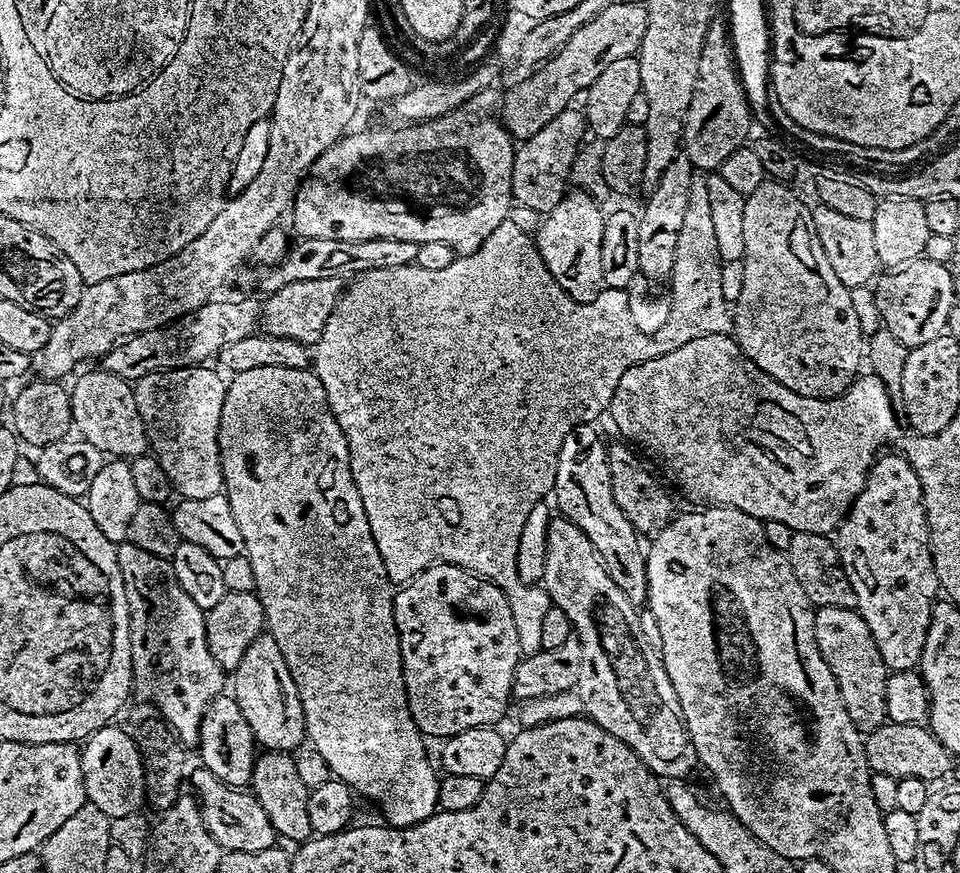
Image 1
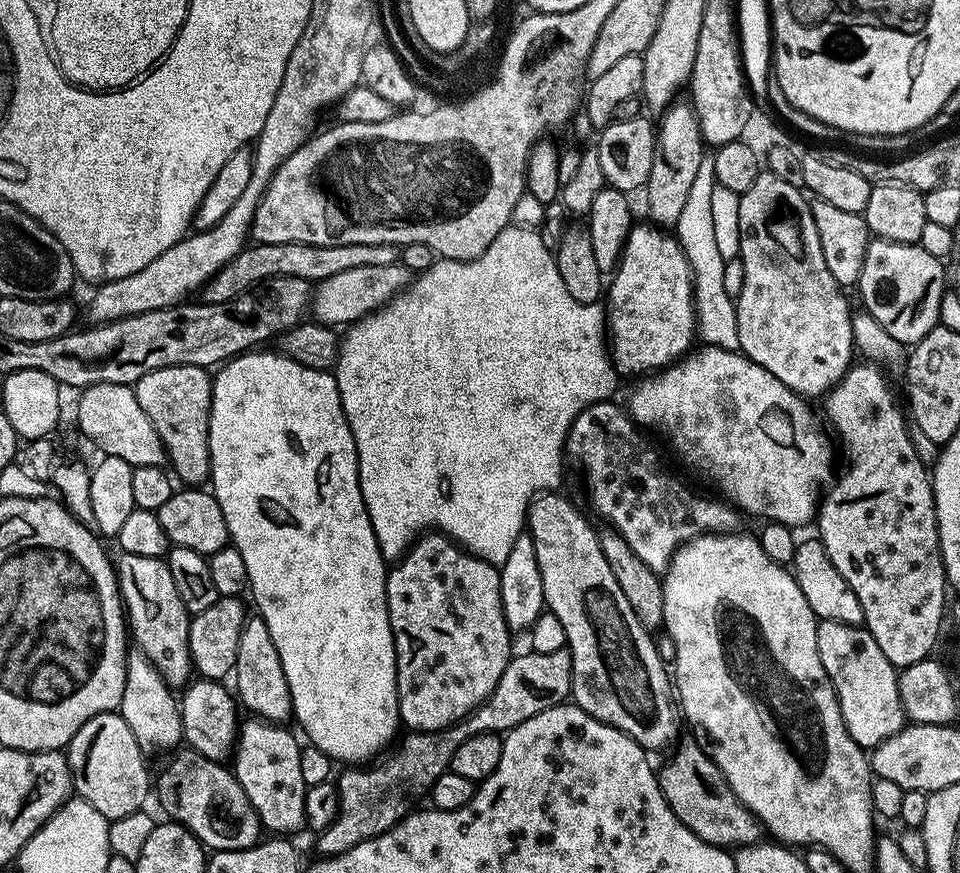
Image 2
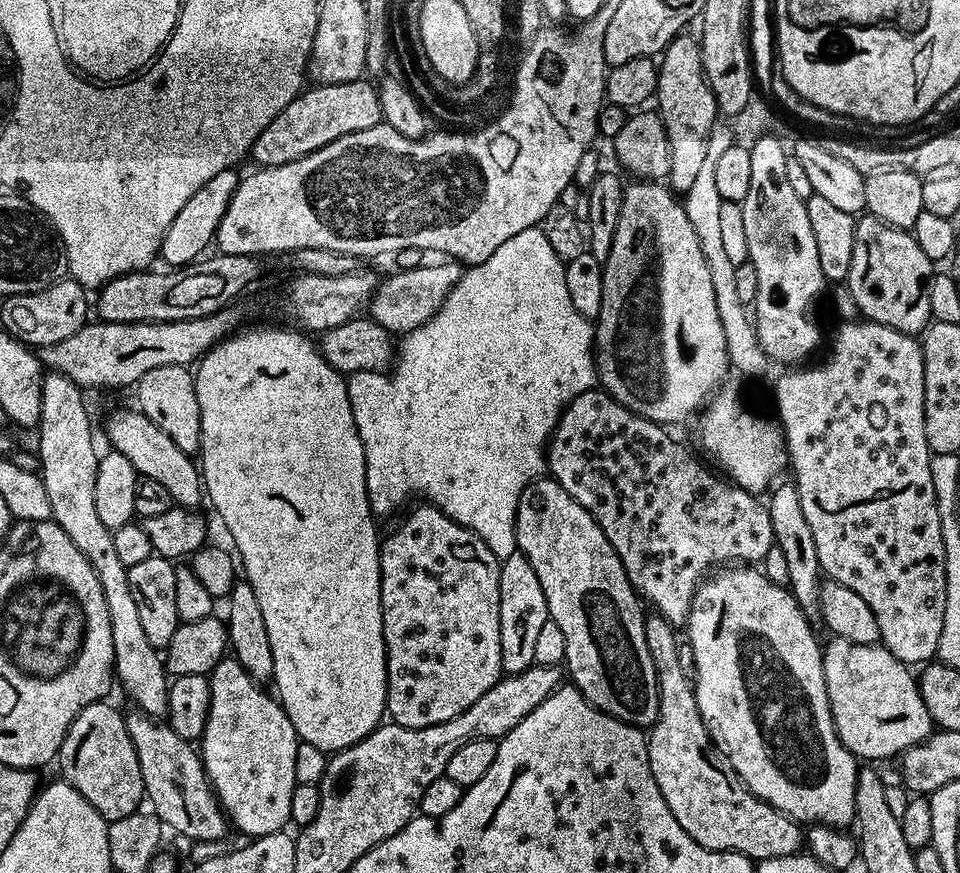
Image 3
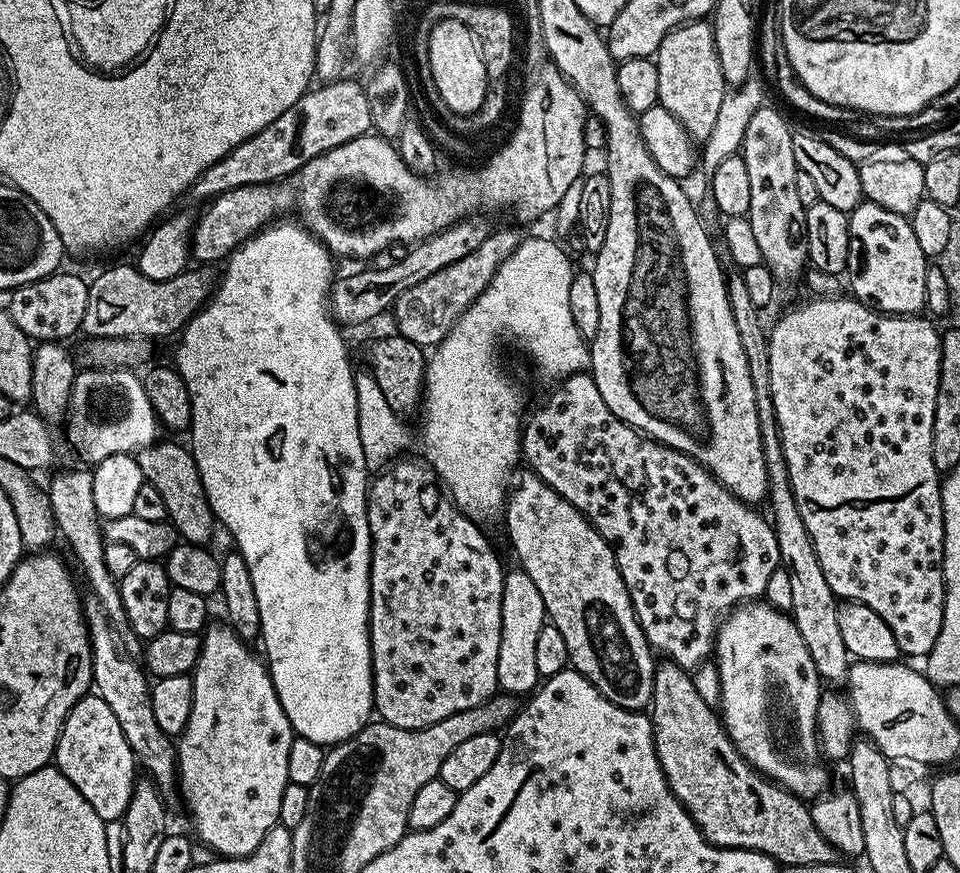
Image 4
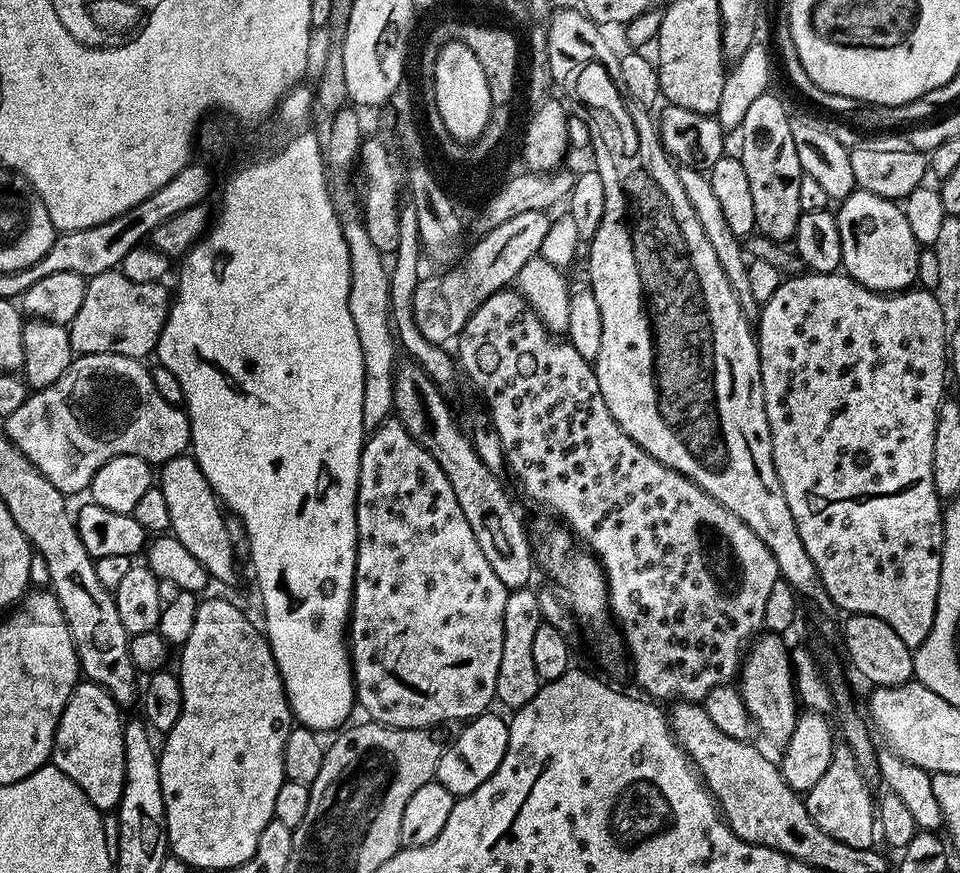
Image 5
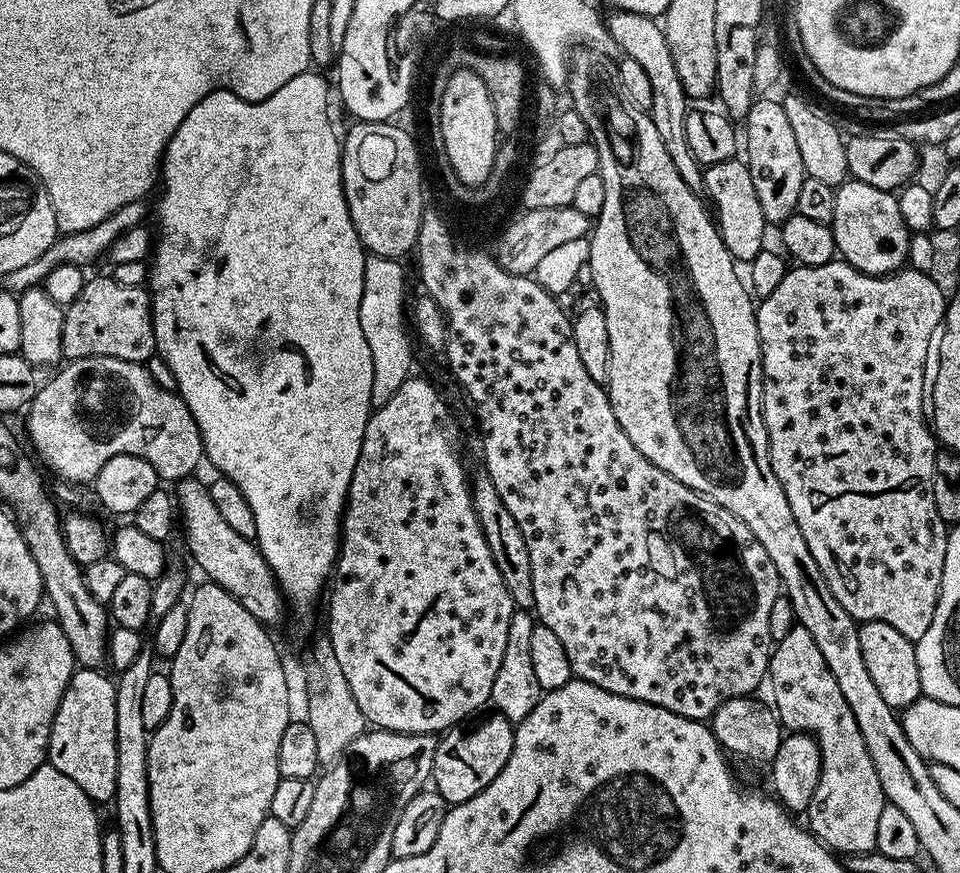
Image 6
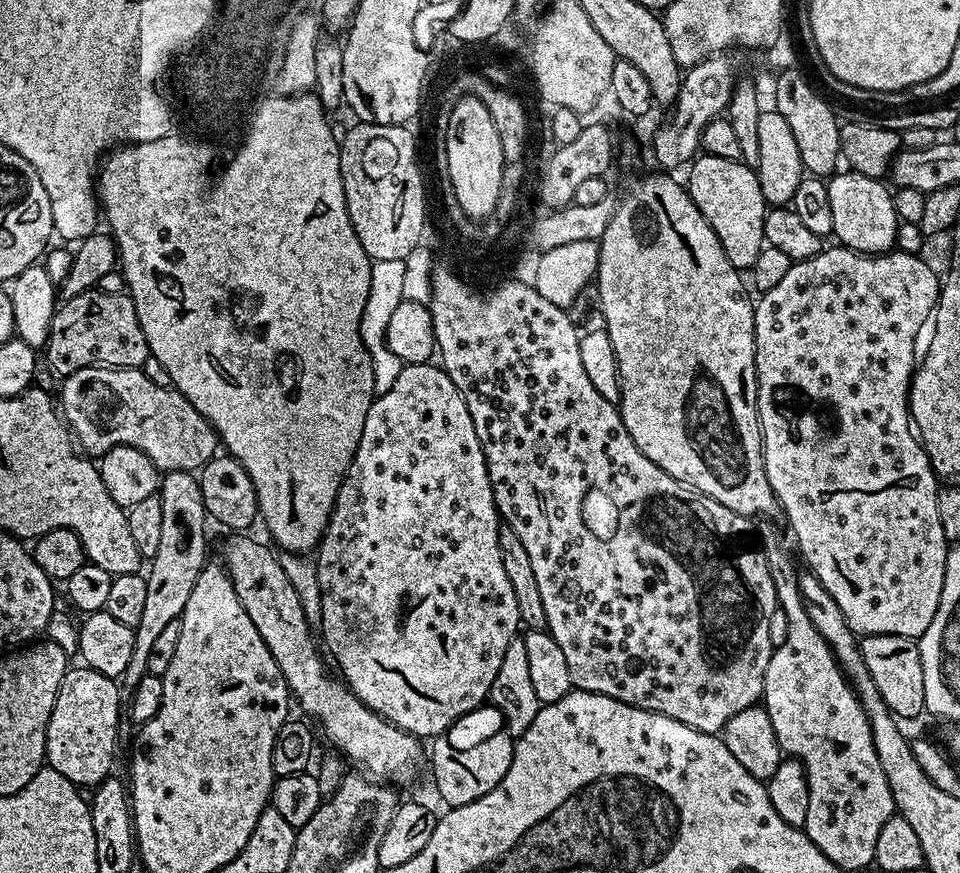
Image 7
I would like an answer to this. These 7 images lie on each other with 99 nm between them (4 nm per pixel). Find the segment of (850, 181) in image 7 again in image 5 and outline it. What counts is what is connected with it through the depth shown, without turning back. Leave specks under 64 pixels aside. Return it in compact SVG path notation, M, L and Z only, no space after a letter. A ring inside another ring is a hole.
M857 190L839 201L837 208L840 209L835 209L834 215L842 238L842 268L848 277L872 292L885 294L907 292L917 283L922 248L916 243L910 222L906 222L904 209L897 201Z

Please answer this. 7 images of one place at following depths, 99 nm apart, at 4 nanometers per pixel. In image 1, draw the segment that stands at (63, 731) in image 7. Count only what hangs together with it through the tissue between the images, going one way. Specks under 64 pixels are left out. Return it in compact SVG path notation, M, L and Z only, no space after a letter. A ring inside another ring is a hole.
M116 727L99 728L83 741L80 748L82 782L87 803L98 806L98 810L102 810L102 814L106 814L109 820L140 812L146 804L144 767L133 733L123 732Z

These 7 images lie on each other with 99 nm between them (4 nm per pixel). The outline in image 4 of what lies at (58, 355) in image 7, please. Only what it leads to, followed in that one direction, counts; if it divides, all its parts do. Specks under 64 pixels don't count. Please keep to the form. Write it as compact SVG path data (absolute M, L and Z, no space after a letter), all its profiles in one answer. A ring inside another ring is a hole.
M116 264L105 272L100 272L96 277L91 277L86 298L86 314L80 323L83 335L88 338L157 338L156 336L175 337L184 327L191 322L193 316L208 303L209 296L214 291L214 276L207 267L196 266L186 270L169 280L155 280L146 278L139 268L128 264Z

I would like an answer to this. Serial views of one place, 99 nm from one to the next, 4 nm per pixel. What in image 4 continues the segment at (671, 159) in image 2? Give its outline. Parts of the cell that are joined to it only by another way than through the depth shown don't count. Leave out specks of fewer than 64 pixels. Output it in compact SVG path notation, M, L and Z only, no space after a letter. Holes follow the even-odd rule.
M701 18L676 25L670 34L666 34L666 38L662 38L662 46L658 46L654 59L658 66L659 104L678 118L693 141L704 142L710 138L726 93L711 23Z

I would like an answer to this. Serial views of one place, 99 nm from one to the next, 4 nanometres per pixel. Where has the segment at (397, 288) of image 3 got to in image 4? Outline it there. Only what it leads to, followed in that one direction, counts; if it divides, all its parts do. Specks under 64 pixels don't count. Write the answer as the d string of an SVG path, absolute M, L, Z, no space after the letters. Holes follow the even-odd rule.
M497 227L478 246L478 250L466 254L454 262L454 266L446 266L446 270L438 270L438 274L430 274L426 282L418 282L418 286L410 286L394 305L396 312L396 324L399 335L410 338L410 342L421 346L435 346L441 344L446 334L452 331L460 315L486 290L486 286L494 278L494 274L500 269L504 261L520 245L521 233L518 234L512 228Z

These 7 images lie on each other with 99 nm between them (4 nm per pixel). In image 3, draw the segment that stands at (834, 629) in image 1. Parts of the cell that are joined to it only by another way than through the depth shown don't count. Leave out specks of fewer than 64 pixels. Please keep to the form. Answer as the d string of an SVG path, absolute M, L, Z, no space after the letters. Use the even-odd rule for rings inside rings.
M832 636L829 641L822 648L826 690L836 733L848 752L864 762L888 760L891 756L899 757L908 748L927 741L932 736L934 725L930 710L926 710L926 702L922 702L917 677L909 665L894 658L894 654L890 654L890 650L881 643L859 644L841 636Z

